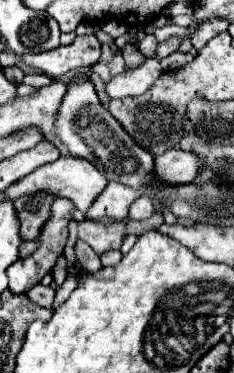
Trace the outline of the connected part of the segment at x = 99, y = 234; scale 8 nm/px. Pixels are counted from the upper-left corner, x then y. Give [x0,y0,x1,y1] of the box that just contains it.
[78,220,124,254]

